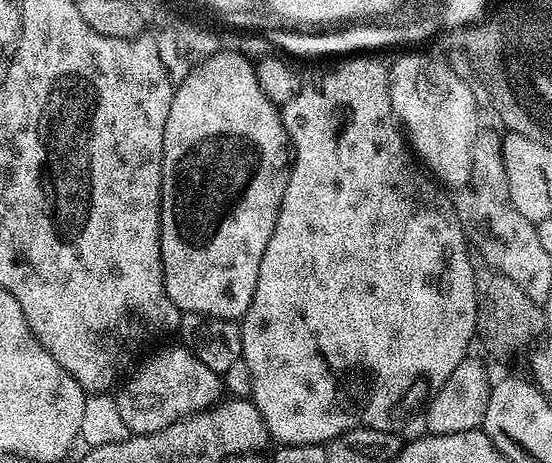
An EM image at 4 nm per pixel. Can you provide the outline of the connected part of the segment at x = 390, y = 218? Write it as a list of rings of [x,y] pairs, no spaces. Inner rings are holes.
[[[353,54],[348,58],[338,59],[338,64],[333,64],[330,68],[321,68],[318,72],[311,73],[306,80],[304,77],[304,79],[300,81],[297,93],[286,102],[281,112],[281,123],[285,125],[285,132],[289,136],[291,145],[289,178],[285,182],[285,193],[281,195],[281,209],[277,215],[275,230],[271,234],[271,238],[267,242],[267,250],[263,250],[263,258],[259,262],[259,276],[255,282],[255,294],[251,298],[251,306],[247,306],[244,316],[242,316],[239,321],[241,330],[241,359],[244,360],[245,366],[251,376],[250,393],[253,405],[263,418],[263,422],[267,426],[270,437],[272,437],[274,441],[278,440],[276,443],[281,446],[288,446],[290,444],[294,444],[295,446],[323,444],[326,440],[333,440],[335,437],[341,436],[345,432],[353,432],[356,428],[370,428],[371,430],[383,430],[384,432],[394,431],[394,429],[398,427],[396,424],[399,423],[408,412],[415,411],[417,407],[420,409],[422,405],[430,399],[434,389],[451,376],[451,370],[455,370],[455,366],[470,355],[469,343],[475,340],[475,333],[477,330],[475,264],[469,261],[471,252],[467,247],[467,241],[465,237],[462,236],[461,229],[457,227],[456,223],[454,223],[450,217],[449,220],[445,217],[443,209],[437,208],[438,185],[418,167],[414,157],[411,155],[410,149],[407,147],[406,137],[403,135],[402,129],[399,127],[394,117],[393,107],[389,101],[389,68],[386,67],[386,65],[381,65],[377,60],[368,60],[368,58],[370,57],[365,54]]]

